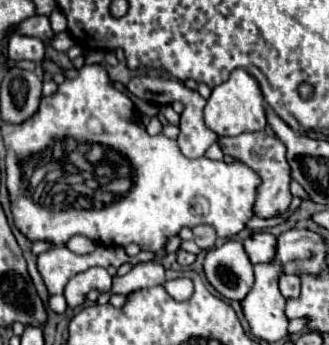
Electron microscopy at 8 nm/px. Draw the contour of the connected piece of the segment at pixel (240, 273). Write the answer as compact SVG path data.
M228 240L220 248L212 248L204 260L208 282L228 300L242 302L252 290L254 270L240 240Z

